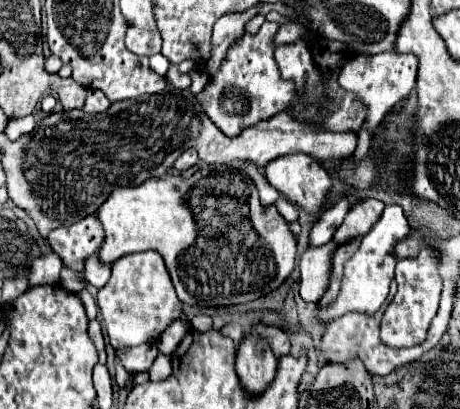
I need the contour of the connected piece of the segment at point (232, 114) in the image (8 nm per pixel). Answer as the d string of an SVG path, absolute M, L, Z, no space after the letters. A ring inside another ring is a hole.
M266 21L256 35L244 33L244 37L230 47L218 73L208 81L204 91L198 93L206 115L210 115L212 123L228 137L236 137L242 129L296 105L296 87L290 87L290 83L282 79L274 59L272 41L276 31L278 23Z

